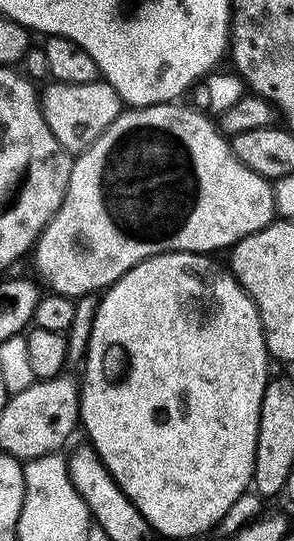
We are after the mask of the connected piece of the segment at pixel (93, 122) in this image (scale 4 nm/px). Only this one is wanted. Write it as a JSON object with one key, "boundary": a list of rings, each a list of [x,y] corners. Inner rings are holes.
{"boundary":[[[99,78],[83,84],[59,84],[50,82],[41,89],[42,113],[48,122],[48,130],[65,152],[77,154],[83,152],[124,110],[124,105],[116,90],[105,80]],[[46,88],[46,89],[45,89]]]}

